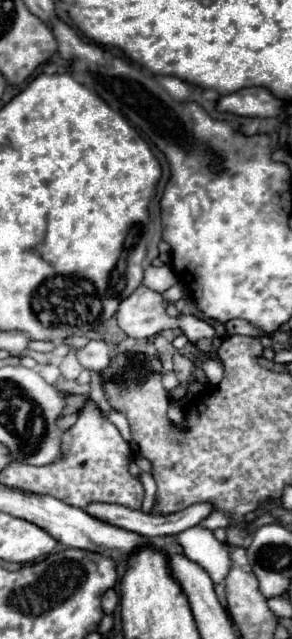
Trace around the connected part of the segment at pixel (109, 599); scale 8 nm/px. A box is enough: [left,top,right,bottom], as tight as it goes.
[102,590,120,614]

